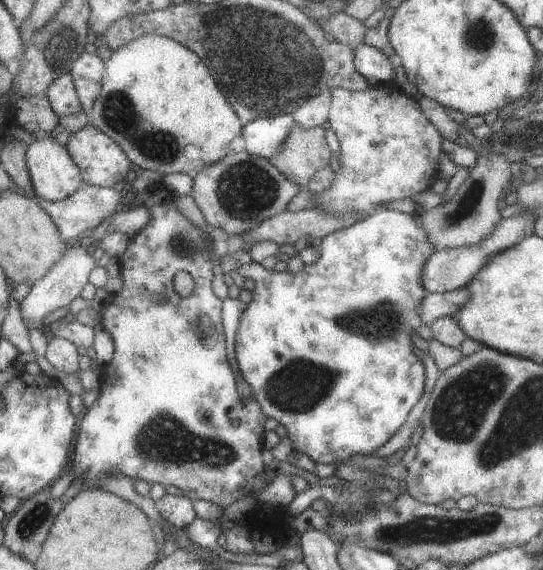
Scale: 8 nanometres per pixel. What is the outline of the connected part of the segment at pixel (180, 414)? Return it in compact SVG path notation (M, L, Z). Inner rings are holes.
M150 185L141 193L133 190L121 199L125 211L140 205L147 207L150 219L144 228L130 237L127 249L119 257L123 287L100 311L100 323L113 337L114 352L110 363L100 369L99 397L83 415L76 444L72 445L70 466L74 479L83 480L82 489L101 489L100 480L105 473L119 473L131 477L134 482L139 479L149 484L173 485L189 499L212 501L221 509L227 509L238 499L253 499L252 510L243 515L241 522L244 519L243 524L252 531L268 530L274 536L280 536L276 542L281 546L281 536L289 529L283 514L280 510L263 511L259 501L259 493L272 482L264 473L266 466L261 458L266 417L255 398L241 397L226 355L223 300L211 289L210 236L177 209L173 193L171 197L174 199L169 199L167 191ZM178 271L187 271L195 281L195 289L189 297L181 297L173 289L173 277ZM233 419L240 421L238 426L232 425Z

